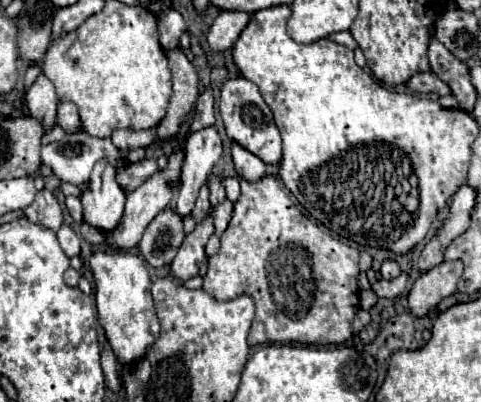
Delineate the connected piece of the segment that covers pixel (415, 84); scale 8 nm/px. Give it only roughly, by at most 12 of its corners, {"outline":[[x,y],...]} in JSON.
{"outline":[[418,73],[406,85],[418,93],[452,95],[434,73]]}

